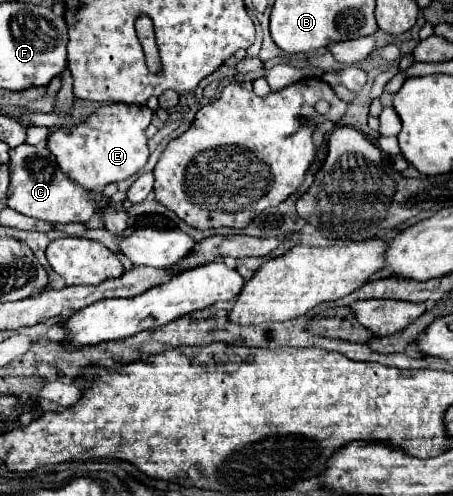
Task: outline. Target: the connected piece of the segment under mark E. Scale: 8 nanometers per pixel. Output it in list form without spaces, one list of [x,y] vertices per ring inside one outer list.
[[[104,104],[78,126],[66,126],[52,132],[48,148],[56,156],[64,174],[82,182],[82,186],[90,190],[102,190],[106,184],[122,182],[146,166],[150,158],[146,128],[150,122],[152,110],[148,106]]]

